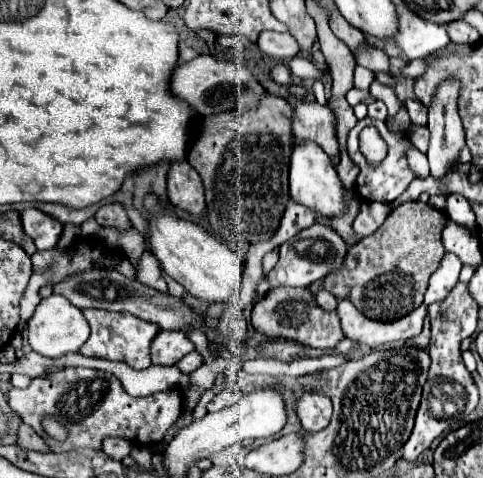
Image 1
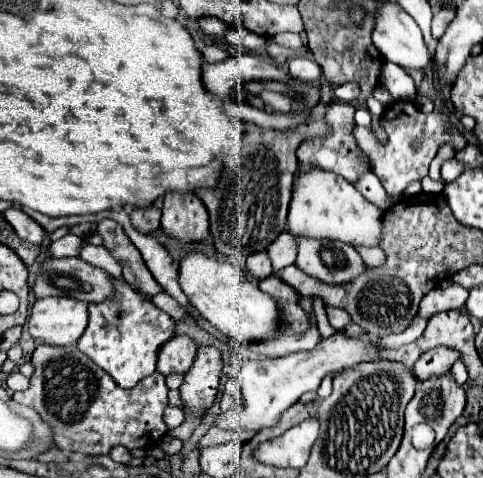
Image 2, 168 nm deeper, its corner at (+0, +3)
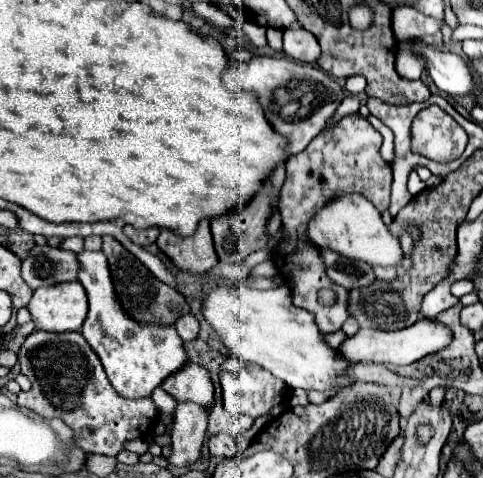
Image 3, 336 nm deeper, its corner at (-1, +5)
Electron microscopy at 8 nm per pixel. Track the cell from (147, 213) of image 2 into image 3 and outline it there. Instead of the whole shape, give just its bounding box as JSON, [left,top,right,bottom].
[124,225,160,247]

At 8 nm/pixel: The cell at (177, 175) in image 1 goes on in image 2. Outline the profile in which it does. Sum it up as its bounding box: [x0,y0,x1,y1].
[161,193,209,241]

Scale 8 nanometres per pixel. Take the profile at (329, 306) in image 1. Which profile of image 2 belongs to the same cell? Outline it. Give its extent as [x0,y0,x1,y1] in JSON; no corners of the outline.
[325,305,351,331]

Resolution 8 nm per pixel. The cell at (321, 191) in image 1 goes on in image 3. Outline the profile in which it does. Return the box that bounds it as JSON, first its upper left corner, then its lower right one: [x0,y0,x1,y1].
[308,193,404,267]

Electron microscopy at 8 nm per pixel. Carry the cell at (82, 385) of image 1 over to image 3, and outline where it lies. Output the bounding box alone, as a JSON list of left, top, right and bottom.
[18,331,158,457]

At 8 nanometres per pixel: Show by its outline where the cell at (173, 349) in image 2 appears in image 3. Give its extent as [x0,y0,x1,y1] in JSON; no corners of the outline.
[162,361,214,411]

